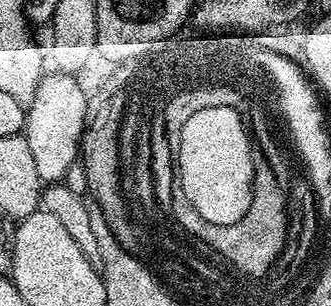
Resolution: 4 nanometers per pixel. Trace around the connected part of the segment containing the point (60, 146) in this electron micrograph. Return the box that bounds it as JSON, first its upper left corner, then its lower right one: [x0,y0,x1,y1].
[24,73,88,185]

